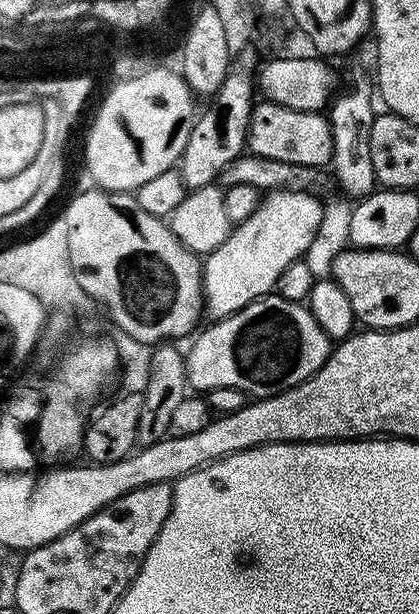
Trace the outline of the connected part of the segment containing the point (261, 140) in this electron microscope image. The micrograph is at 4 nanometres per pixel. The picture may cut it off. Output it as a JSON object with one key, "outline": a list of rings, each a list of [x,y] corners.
{"outline":[[[260,101],[252,109],[246,147],[251,154],[259,158],[322,169],[331,164],[333,157],[332,127],[327,118],[319,112],[299,112],[298,109]]]}

